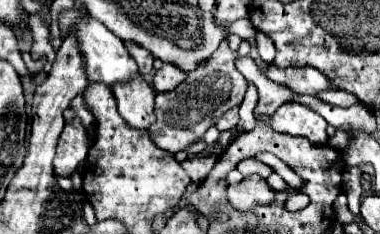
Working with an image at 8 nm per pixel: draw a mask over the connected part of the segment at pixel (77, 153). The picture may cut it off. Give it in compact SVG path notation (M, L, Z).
M65 109L65 131L61 133L55 157L55 177L71 177L77 169L79 161L83 161L89 153L89 141L85 135L85 127L73 109Z

